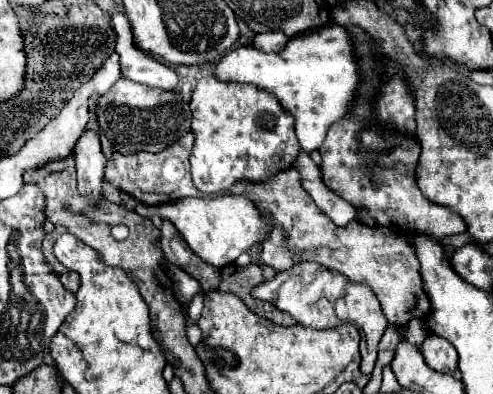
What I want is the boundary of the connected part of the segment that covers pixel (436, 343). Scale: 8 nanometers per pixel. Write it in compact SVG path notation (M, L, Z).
M430 334L422 344L422 354L426 364L442 374L454 374L458 370L458 354L452 350L452 344L442 336Z

